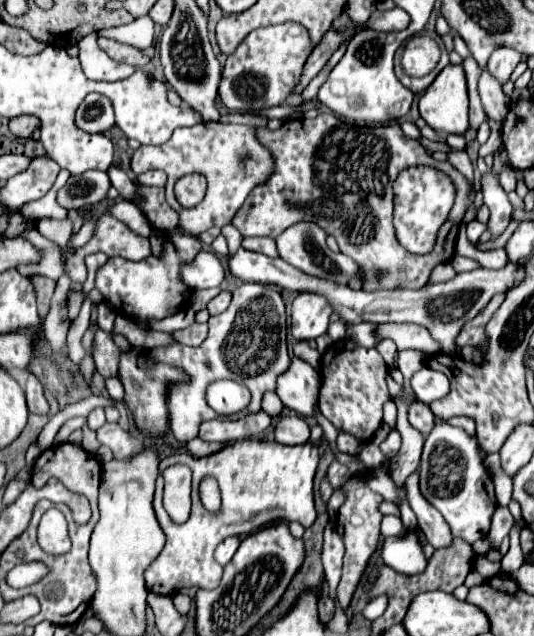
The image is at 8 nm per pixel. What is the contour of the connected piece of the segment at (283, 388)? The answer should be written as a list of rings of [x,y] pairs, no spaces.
[[[297,357],[291,359],[291,367],[289,367],[289,371],[285,371],[285,373],[277,379],[277,395],[279,395],[281,403],[283,403],[283,407],[295,411],[295,413],[301,415],[301,417],[315,419],[315,421],[322,427],[324,436],[334,452],[335,458],[349,469],[352,476],[355,476],[357,475],[357,470],[359,472],[367,470],[368,468],[358,458],[354,458],[358,456],[339,451],[336,445],[337,430],[333,427],[330,421],[319,413],[319,387],[321,387],[321,377],[319,377],[319,373],[317,373],[309,363],[301,361],[301,359],[297,359]]]

